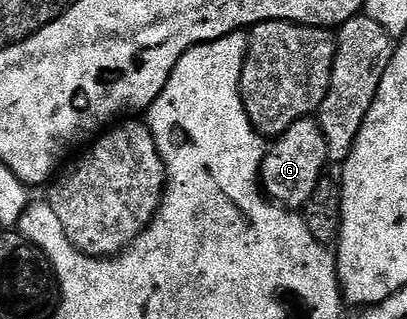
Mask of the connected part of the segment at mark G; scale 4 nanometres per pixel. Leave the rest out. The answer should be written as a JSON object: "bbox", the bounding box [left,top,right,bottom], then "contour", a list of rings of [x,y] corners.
{"bbox":[259,117,329,209],"contour":[[[308,117],[289,125],[285,133],[274,136],[267,148],[267,155],[263,158],[259,177],[267,198],[280,207],[301,209],[309,201],[313,189],[317,189],[317,185],[325,177],[326,171],[323,170],[326,167],[329,167],[329,160],[323,127],[318,118]]]}

